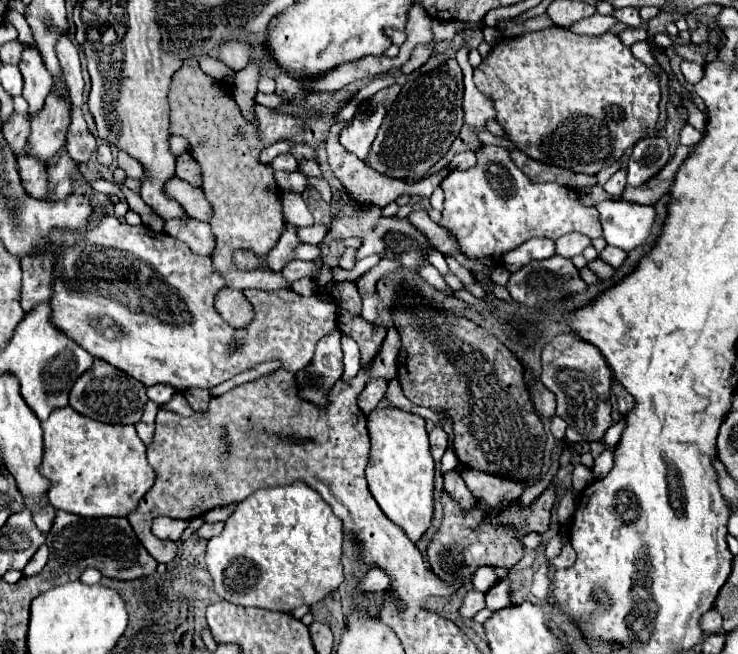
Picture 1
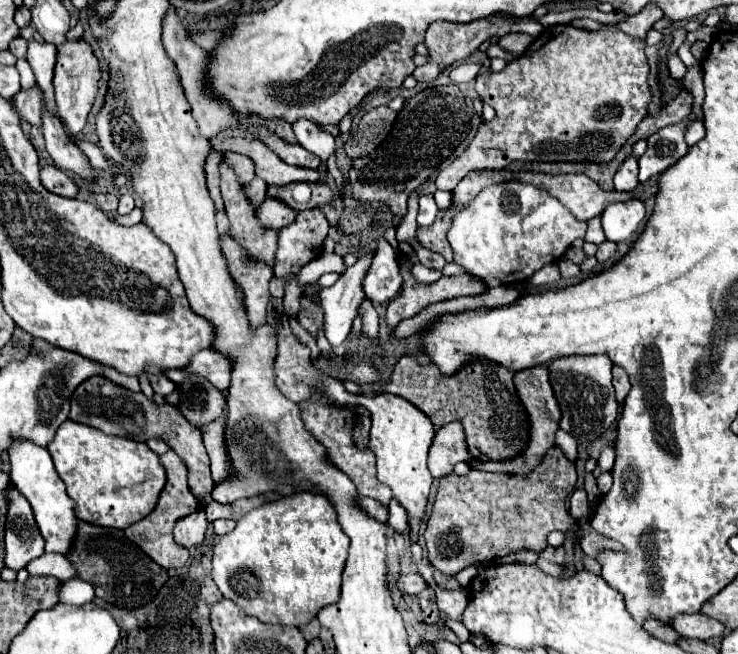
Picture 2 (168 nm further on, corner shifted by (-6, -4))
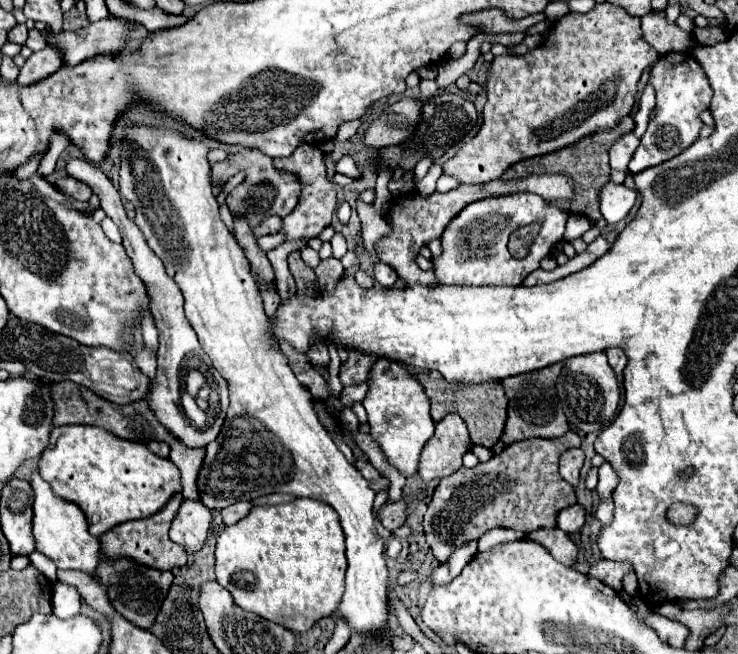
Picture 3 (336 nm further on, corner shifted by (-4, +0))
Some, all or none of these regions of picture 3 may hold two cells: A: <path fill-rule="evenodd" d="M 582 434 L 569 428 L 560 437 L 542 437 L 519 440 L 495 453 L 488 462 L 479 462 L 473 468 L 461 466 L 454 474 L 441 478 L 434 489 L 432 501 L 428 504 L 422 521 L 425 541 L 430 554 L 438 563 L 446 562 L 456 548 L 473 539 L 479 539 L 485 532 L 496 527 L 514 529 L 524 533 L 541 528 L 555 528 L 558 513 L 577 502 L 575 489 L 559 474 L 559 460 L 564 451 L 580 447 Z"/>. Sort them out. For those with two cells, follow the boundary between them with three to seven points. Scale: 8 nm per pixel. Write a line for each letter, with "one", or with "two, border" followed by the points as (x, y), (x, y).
A: one

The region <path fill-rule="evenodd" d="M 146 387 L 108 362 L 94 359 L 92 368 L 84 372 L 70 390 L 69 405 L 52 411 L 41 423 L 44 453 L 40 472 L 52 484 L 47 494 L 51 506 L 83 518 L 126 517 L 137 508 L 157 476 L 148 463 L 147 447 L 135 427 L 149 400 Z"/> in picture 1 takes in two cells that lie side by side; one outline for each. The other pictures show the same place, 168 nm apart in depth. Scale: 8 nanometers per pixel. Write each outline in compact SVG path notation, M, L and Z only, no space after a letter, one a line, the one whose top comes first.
M94 359L92 368L84 372L70 390L69 405L82 416L87 416L89 419L97 422L111 425L136 425L142 419L145 403L149 400L146 394L146 387L141 382L138 382L138 380L118 370L118 368L112 367L108 362Z
M70 405L52 411L41 423L44 453L40 472L50 480L49 503L57 510L83 518L126 517L137 508L140 499L154 484L157 473L147 460L147 447L140 440L135 425L111 425L89 419Z

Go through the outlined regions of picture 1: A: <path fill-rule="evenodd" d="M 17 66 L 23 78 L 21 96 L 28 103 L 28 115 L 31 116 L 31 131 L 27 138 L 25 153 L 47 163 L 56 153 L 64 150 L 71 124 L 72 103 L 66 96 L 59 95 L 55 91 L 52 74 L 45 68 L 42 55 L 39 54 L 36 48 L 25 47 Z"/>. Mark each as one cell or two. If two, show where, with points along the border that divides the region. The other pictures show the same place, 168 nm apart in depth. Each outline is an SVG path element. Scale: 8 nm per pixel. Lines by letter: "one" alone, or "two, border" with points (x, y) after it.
A: two, border (53, 87), (44, 98), (42, 107), (31, 117)

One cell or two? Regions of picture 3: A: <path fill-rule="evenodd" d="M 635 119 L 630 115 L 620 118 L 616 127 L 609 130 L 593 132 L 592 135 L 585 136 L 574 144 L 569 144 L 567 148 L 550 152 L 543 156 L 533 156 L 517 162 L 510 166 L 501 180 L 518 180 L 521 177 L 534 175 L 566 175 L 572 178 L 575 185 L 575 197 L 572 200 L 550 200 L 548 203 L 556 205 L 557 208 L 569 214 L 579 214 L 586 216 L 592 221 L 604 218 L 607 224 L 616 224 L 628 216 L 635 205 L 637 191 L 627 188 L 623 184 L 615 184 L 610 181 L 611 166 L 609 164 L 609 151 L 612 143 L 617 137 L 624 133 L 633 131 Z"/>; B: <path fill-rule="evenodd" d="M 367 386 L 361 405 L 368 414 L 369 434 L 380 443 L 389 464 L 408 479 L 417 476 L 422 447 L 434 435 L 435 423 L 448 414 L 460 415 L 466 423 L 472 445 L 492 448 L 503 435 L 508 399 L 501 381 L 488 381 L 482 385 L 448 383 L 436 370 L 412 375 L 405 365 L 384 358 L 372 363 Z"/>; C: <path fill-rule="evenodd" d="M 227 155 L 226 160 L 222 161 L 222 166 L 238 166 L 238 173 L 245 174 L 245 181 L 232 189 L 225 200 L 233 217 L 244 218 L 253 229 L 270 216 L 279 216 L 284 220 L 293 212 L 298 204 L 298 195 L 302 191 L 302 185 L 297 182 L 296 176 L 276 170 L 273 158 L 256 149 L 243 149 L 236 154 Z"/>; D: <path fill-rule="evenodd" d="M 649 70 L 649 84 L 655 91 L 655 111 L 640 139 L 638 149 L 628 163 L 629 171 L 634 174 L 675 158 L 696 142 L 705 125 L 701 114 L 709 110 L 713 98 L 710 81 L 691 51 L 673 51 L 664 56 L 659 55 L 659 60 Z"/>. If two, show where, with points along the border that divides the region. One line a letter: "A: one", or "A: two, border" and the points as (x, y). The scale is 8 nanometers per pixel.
A: two, border (609, 181), (598, 191), (598, 207), (603, 217)
B: two, border (415, 375), (430, 400), (430, 417), (435, 422)
C: one
D: one

